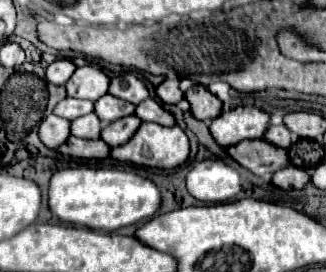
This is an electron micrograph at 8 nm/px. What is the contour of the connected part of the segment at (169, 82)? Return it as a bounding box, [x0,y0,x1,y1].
[155,78,183,104]

